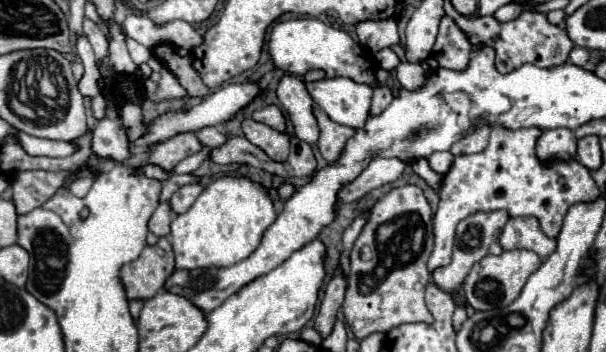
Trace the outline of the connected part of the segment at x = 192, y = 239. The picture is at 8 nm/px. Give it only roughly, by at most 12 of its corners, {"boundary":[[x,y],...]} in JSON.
{"boundary":[[245,176],[213,180],[168,238],[177,268],[231,266],[273,224]]}

